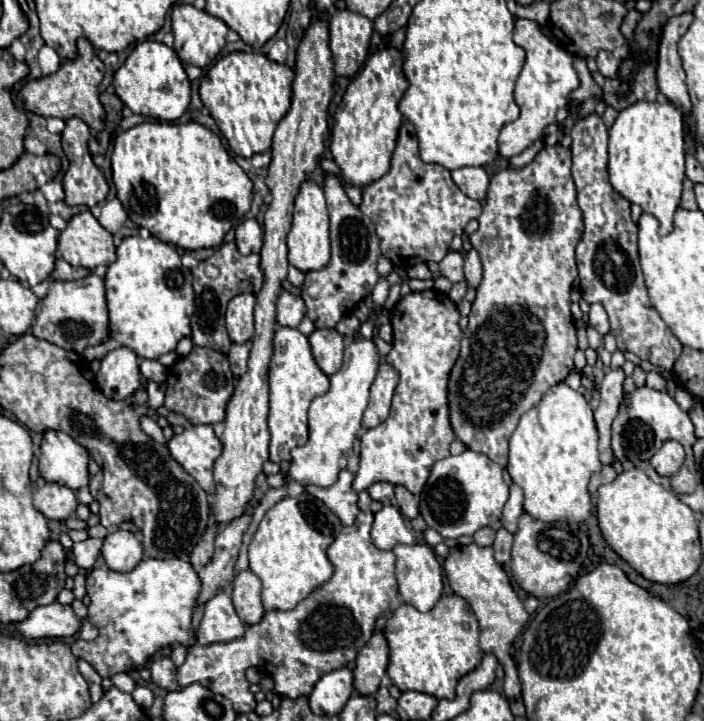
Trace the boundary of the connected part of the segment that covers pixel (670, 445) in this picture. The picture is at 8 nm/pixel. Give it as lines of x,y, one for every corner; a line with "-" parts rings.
666,441
650,459
658,475
666,475
666,477
672,477
674,473
678,473
682,461
684,461
684,449
678,441

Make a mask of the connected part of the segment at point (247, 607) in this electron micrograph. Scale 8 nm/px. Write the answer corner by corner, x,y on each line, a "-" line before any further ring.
242,571
234,577
232,601
234,601
238,617
246,625
260,623
264,617
264,607
260,601
260,589
262,589
262,583
252,571

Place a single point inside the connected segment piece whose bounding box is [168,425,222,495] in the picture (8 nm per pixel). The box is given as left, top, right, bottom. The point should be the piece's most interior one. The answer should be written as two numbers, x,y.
196,448

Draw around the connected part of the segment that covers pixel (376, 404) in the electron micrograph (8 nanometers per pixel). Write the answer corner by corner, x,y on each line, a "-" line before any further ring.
382,363
378,369
378,375
370,387
370,403
368,403
368,407
364,411
364,419
362,419
364,429
376,427
382,421
386,421
396,385
398,385
398,371
392,365

